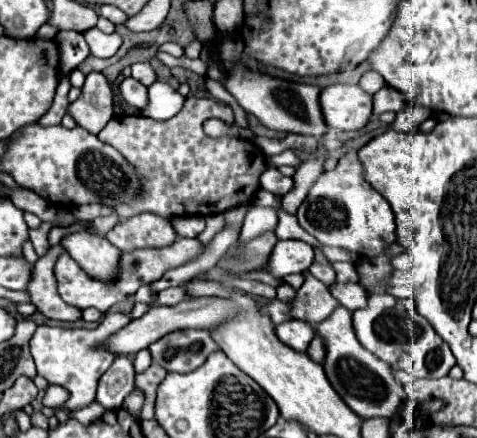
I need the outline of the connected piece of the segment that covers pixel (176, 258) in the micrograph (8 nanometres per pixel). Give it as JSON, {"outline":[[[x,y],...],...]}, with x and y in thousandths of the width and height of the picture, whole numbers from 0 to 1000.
{"outline":[[[373,543],[361,562],[348,562],[348,566],[335,566],[335,571],[331,566],[289,566],[289,571],[277,571],[277,575],[256,575],[252,580],[252,612],[243,621],[243,639],[235,639],[231,648],[197,639],[143,584],[143,575],[130,575],[117,594],[117,607],[113,607],[113,630],[117,630],[117,644],[122,644],[122,671],[147,699],[159,699],[168,708],[205,703],[218,717],[235,699],[260,689],[268,676],[285,671],[285,662],[298,653],[298,639],[302,639],[302,648],[319,648],[319,644],[335,639],[348,616],[382,607],[382,603],[407,594],[423,575],[428,575],[428,562],[411,543]]]}

